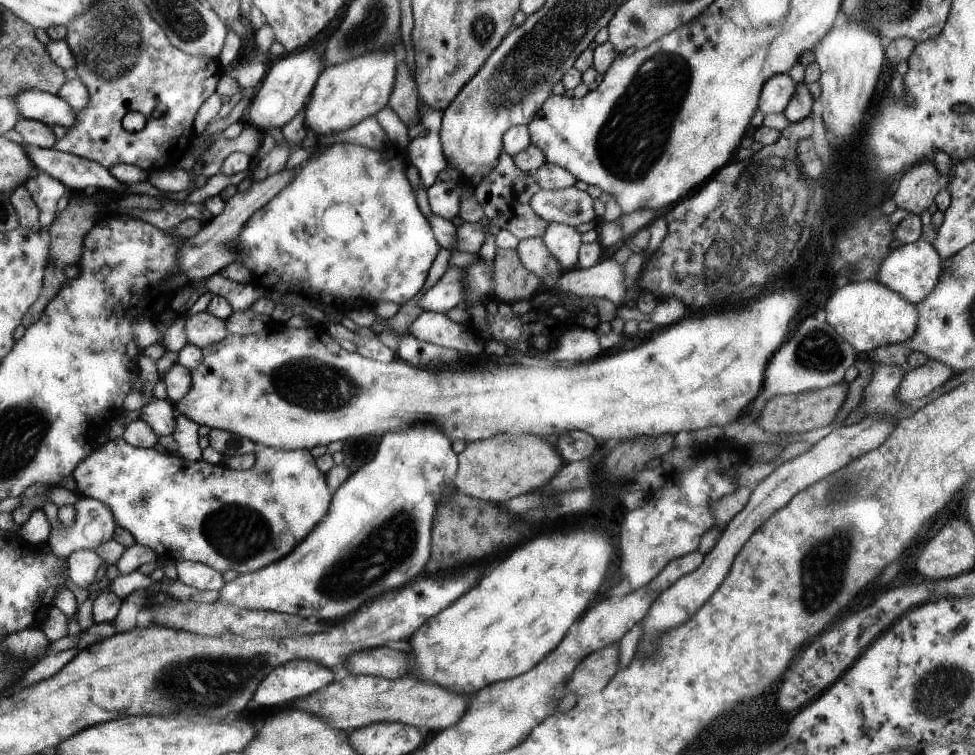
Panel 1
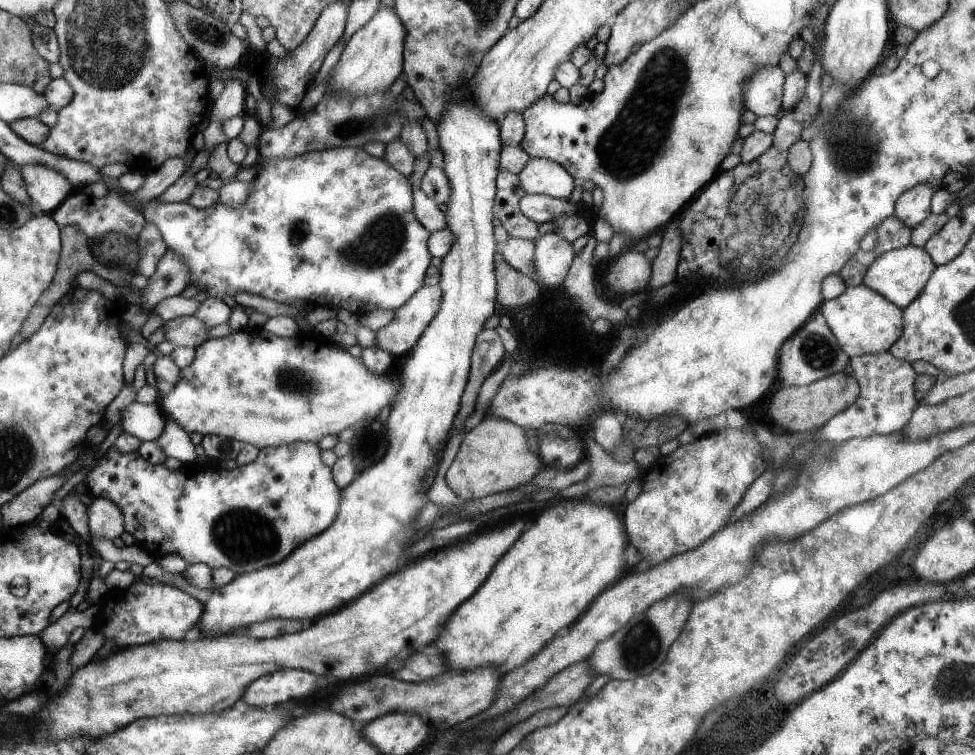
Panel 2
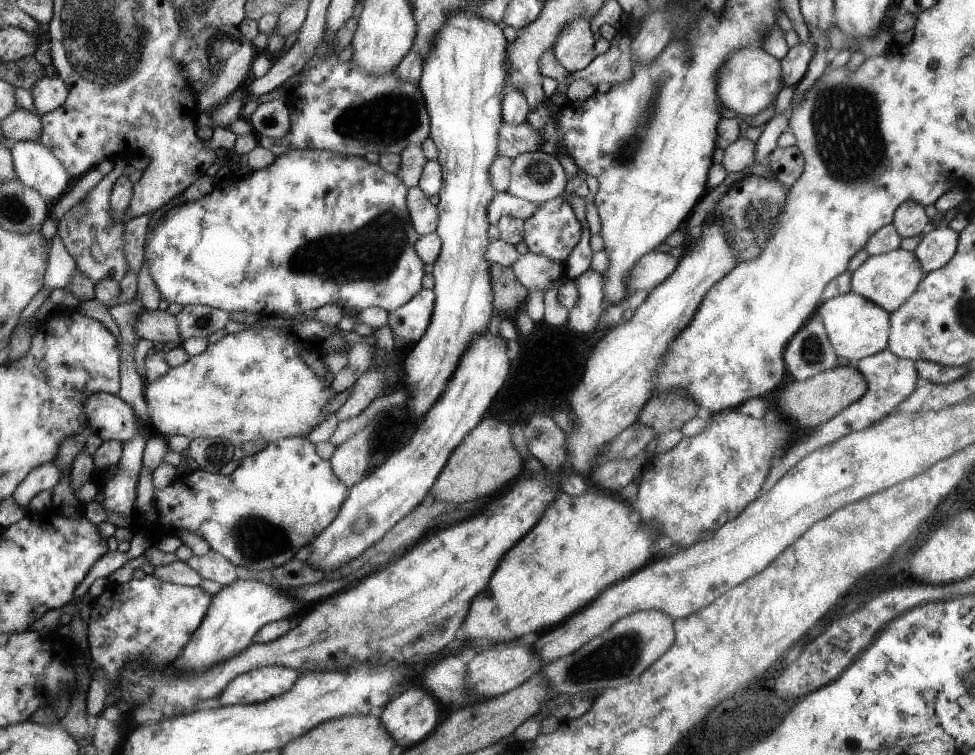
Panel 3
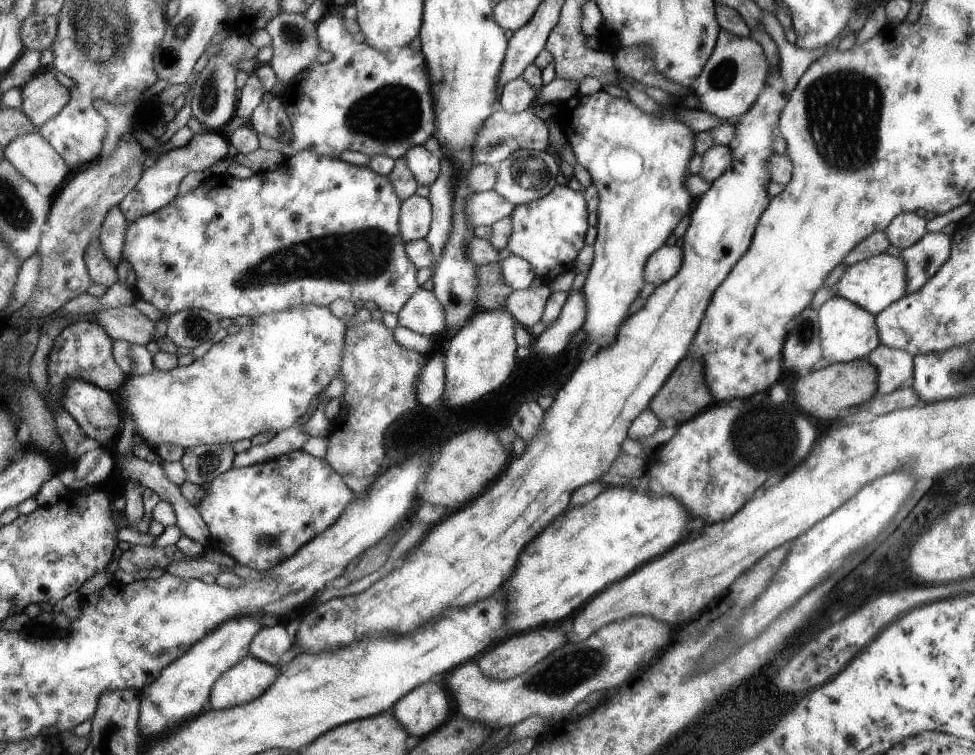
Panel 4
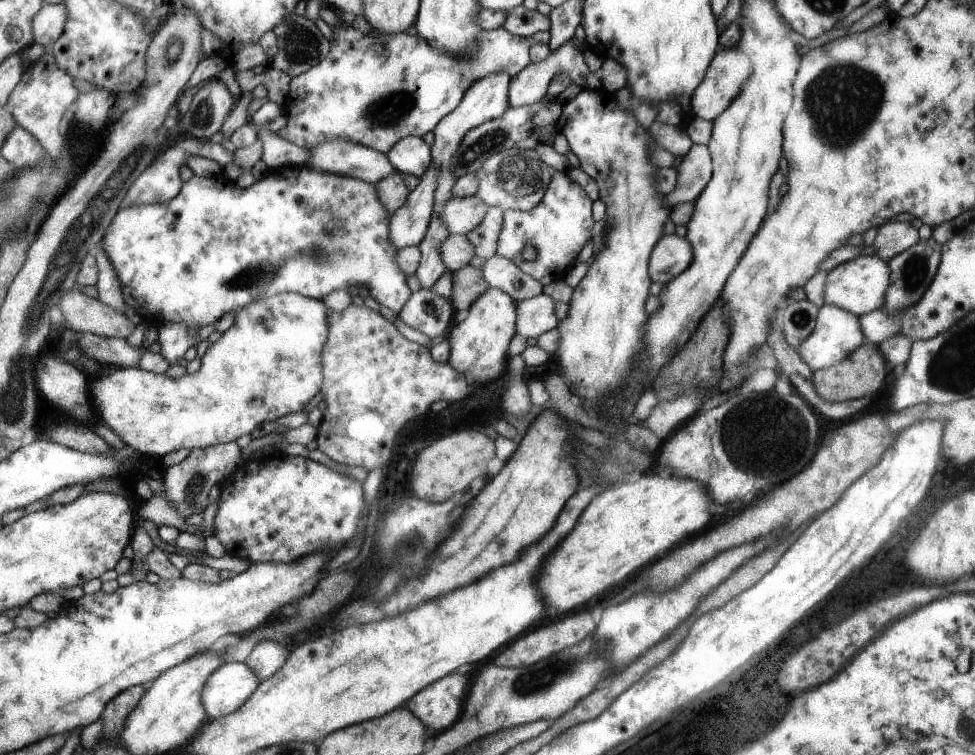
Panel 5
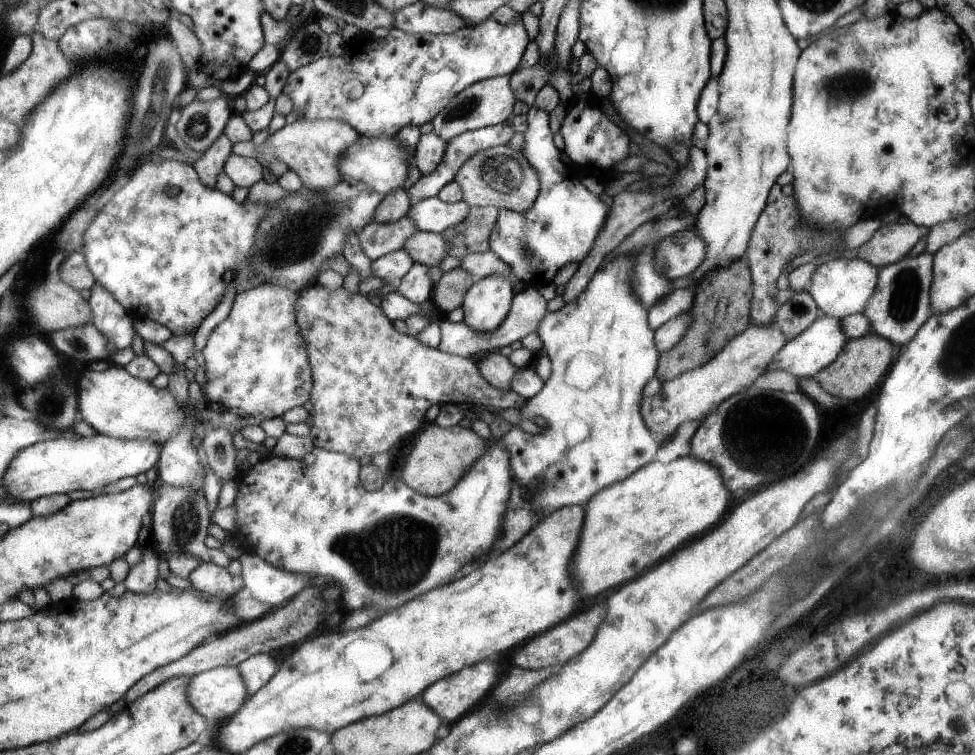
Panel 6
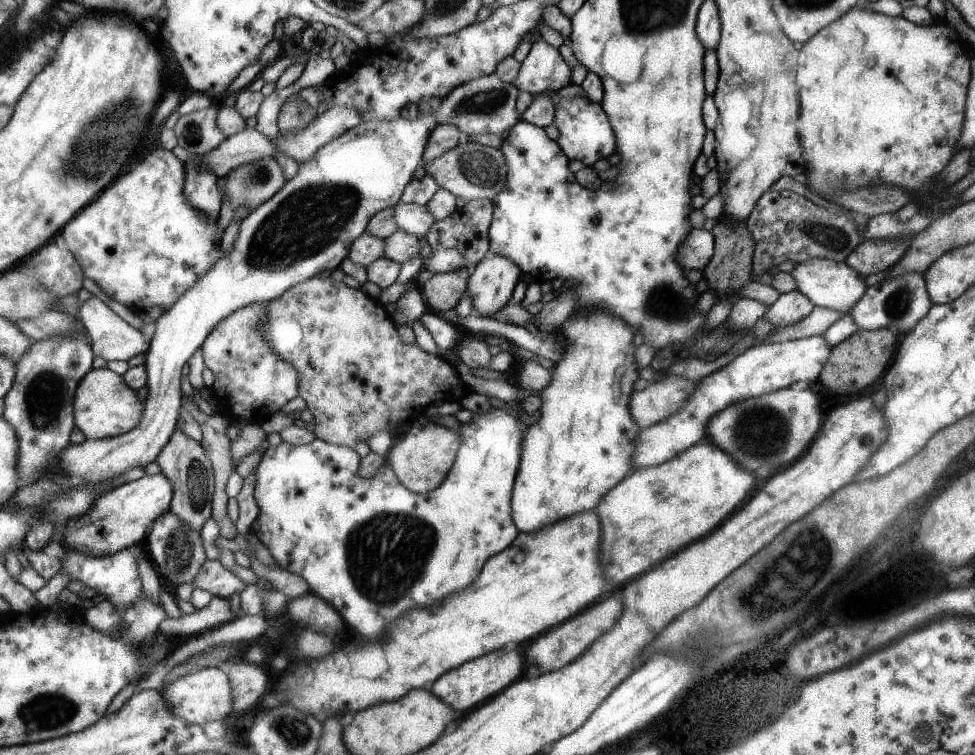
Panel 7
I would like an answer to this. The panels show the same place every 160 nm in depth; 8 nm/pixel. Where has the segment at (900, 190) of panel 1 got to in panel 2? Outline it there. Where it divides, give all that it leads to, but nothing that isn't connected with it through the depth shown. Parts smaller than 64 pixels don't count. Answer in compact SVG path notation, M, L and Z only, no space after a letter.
M920 184L907 190L894 204L894 216L907 228L921 225L930 216L930 200L936 192L929 184Z

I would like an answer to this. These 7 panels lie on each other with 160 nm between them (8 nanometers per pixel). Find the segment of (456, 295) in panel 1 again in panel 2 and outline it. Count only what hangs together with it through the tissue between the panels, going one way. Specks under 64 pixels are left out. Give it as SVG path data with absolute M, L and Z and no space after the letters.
M438 285L423 286L409 301L393 311L393 320L374 332L376 347L393 356L406 356L439 310Z

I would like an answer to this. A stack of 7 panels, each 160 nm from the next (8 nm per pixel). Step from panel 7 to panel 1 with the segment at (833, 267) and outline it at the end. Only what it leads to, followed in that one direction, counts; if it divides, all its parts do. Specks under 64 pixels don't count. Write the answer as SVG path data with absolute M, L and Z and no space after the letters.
M919 237L913 242L902 244L899 248L891 250L882 260L882 264L879 265L874 280L889 290L895 291L899 296L907 299L907 302L917 306L937 285L943 269L942 264L943 259L938 255L933 243L931 244Z

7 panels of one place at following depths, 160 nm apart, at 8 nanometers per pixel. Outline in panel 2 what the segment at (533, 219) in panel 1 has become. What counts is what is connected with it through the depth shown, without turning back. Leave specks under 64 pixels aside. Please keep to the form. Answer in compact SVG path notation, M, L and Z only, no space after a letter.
M498 168L497 189L494 195L493 216L507 232L508 237L533 240L537 236L537 224L527 220L517 208L523 194L515 174Z

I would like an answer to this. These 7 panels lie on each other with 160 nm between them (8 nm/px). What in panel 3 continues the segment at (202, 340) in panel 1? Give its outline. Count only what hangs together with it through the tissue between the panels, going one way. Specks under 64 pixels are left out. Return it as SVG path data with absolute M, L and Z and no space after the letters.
M144 310L134 323L136 331L143 339L148 339L154 344L176 342L183 344L181 333L179 332L179 321L175 315L162 310Z

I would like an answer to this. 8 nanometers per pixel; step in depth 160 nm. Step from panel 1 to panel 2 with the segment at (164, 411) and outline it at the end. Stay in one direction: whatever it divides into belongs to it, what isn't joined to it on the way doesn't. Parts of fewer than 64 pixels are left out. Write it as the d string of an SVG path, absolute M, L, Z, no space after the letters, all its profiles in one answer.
M135 401L121 410L121 422L118 426L121 433L133 434L141 441L157 441L165 432L168 422L159 403L141 404Z

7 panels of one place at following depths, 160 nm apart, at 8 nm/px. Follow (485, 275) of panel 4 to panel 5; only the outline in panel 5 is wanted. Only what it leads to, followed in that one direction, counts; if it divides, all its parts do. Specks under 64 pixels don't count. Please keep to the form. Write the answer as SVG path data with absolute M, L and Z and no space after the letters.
M469 264L453 271L449 300L453 310L467 310L490 287L482 270Z

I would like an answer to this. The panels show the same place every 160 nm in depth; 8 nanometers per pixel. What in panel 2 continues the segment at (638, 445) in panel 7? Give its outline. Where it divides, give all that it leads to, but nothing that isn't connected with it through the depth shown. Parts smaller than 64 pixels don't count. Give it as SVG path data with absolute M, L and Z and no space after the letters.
M849 286L837 298L819 306L821 318L849 357L886 352L902 335L902 310L865 286Z

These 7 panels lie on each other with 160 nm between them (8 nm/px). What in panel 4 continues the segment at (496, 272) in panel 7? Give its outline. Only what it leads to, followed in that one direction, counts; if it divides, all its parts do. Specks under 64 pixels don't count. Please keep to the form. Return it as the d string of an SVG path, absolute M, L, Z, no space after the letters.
M505 308L499 310L481 309L465 325L450 336L449 344L443 353L444 361L444 387L440 400L447 408L461 408L470 402L481 398L485 392L491 392L513 372L515 368L515 323L517 323Z

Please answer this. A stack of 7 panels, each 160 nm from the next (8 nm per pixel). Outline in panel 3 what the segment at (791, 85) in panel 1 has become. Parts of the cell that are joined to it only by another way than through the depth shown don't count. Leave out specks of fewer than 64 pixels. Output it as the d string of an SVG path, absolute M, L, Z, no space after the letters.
M763 49L736 50L718 68L717 94L723 108L731 109L737 116L753 116L765 110L779 94L780 61L774 59Z

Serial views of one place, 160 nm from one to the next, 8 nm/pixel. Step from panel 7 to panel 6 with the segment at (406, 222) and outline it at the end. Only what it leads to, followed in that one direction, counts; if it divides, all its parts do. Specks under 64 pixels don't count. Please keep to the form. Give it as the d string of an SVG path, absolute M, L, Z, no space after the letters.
M435 196L412 204L407 216L414 222L417 230L440 233L447 227L453 228L464 221L469 209L470 206L463 199L447 204Z

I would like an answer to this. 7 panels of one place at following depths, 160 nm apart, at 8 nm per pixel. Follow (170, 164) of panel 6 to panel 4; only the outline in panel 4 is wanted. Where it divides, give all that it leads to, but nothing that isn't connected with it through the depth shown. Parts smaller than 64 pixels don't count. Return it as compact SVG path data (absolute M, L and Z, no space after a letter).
M303 149L284 159L274 171L253 173L246 179L238 179L227 174L206 178L191 193L179 196L162 209L130 223L127 227L123 257L129 260L137 274L135 288L141 298L170 317L182 310L199 309L208 310L218 318L256 317L265 313L285 311L298 304L327 307L330 302L337 299L352 303L373 301L382 314L384 312L391 314L401 309L417 288L416 266L406 254L405 242L398 225L401 202L390 179L377 174L371 167L345 163L337 156L316 155L314 151Z

